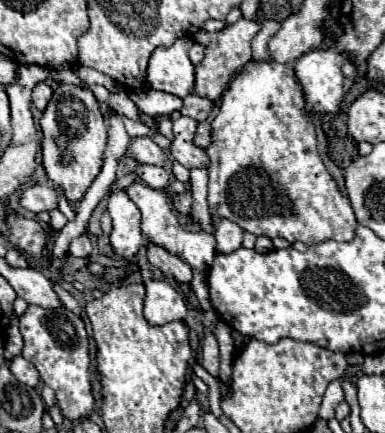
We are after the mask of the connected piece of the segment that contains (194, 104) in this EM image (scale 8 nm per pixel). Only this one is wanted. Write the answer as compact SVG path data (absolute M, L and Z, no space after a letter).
M196 94L186 96L186 98L184 98L184 106L182 106L182 110L180 110L182 116L188 116L188 118L198 120L198 122L204 120L204 118L208 116L208 112L210 112L208 100L206 100L206 98L200 98L200 96L196 96Z

